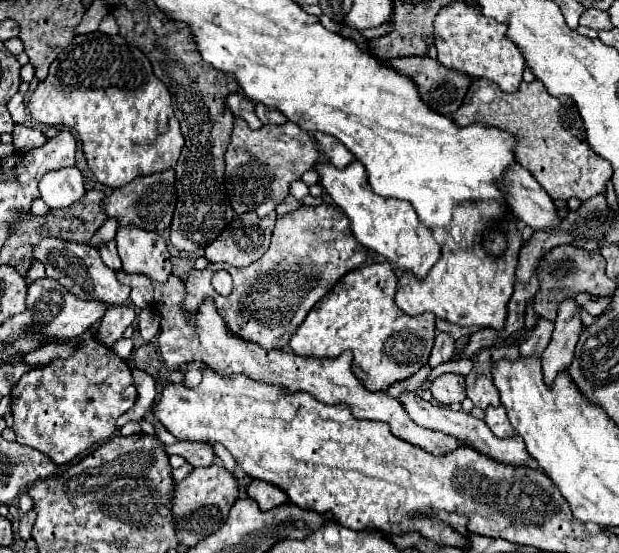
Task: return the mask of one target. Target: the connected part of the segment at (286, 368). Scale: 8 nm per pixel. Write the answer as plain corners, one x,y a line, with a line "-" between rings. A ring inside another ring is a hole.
170,274
166,282
154,282
154,300
152,308
162,316
158,348
164,364
170,370
178,370
190,362
202,362
214,368
220,374
244,374
252,380
266,382
272,386
288,388
290,392
302,390
314,396
320,402
328,404
346,404
354,418
362,420
380,420
390,424
394,436
426,448
430,454
444,454
458,448
462,442
454,436
444,436
442,432
426,430
410,420
404,406
390,398
386,392
370,392
362,386
362,382
352,372
352,352
342,352
338,358
314,358
314,356
298,356
286,350
266,350
260,344
248,342
236,334
232,334
218,312
214,300
204,300
196,312
186,312
180,304
186,298
186,284
182,278

